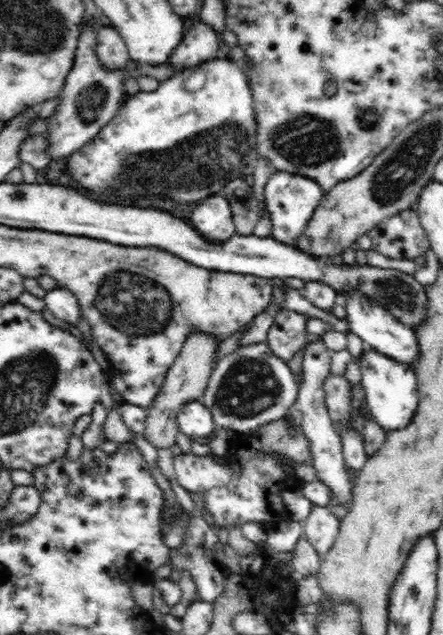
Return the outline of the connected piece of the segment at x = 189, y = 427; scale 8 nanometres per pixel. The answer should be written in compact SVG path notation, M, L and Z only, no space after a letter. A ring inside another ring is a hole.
M202 399L183 403L176 420L179 432L193 441L210 436L217 429L212 412L204 405Z

